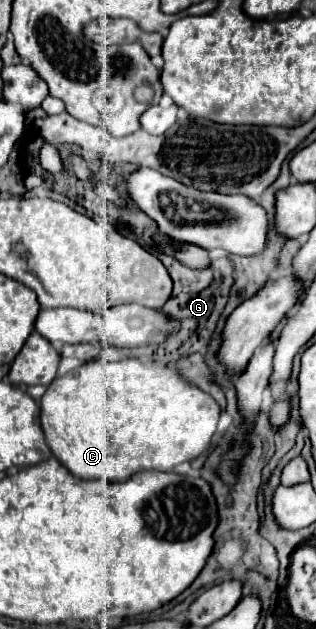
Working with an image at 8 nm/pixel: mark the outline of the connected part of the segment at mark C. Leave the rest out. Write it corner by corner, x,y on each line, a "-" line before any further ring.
126,358
126,360
120,360
120,362
102,362
102,360
86,362
86,364
70,370
68,374
54,378
52,384
46,388
44,396
40,398
40,424
42,424
42,430
44,430
46,444
50,446
52,454
58,458
58,462
70,470
70,474
74,474
78,478
84,478
84,480
104,478
104,480
112,480
112,482
122,482
122,480
128,480
134,472
142,472
142,470
162,470
164,472
164,470
172,470
180,462
194,460
196,456
200,456
208,448
208,444
210,444
210,440
216,432
218,416
220,416
220,408
212,400
212,396
208,396
206,392
202,392
196,386
190,386
174,370
156,368
154,364
142,364
136,358

